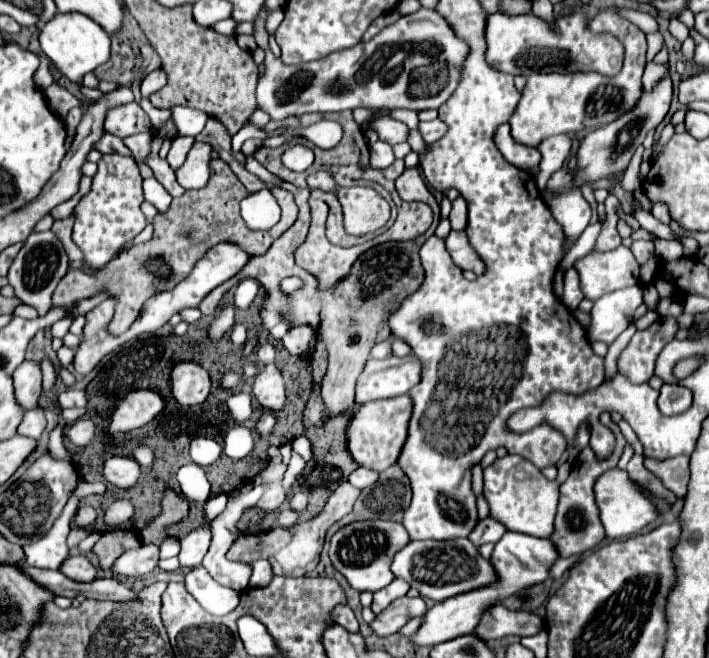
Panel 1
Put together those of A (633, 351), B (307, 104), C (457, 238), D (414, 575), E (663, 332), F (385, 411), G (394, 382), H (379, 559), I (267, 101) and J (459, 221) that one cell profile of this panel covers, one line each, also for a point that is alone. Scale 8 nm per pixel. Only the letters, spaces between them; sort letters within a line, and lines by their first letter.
A E
B I
C
D
F
G
H
J

